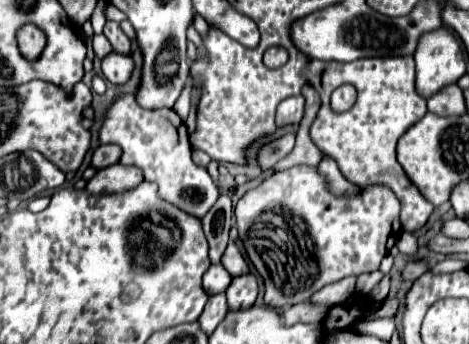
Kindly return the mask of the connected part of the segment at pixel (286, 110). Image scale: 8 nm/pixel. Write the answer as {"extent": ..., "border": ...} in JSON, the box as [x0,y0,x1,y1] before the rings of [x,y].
{"extent":[277,96,303,126],"border":[[[293,96],[293,98],[287,98],[283,100],[279,106],[277,106],[277,126],[289,126],[289,124],[299,124],[301,118],[303,118],[303,96]]]}

